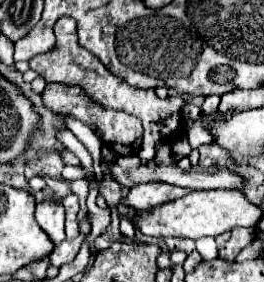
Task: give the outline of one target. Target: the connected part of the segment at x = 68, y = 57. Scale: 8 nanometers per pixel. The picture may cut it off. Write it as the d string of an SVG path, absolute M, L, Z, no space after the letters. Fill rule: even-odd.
M61 17L55 23L55 47L35 55L29 61L29 67L33 71L37 71L41 77L45 77L45 81L57 81L57 83L67 83L67 85L81 85L85 87L85 91L89 91L89 95L93 95L93 99L99 99L101 105L111 107L111 109L121 109L137 119L141 119L143 123L143 131L145 131L145 139L143 139L143 147L139 151L143 161L151 161L155 157L155 143L159 139L175 139L179 137L179 123L181 123L181 107L185 105L183 99L179 97L167 97L167 99L159 99L155 95L153 89L135 89L129 87L129 83L125 83L123 79L117 79L115 75L111 75L107 71L107 67L89 51L81 49L81 45L77 43L77 29L75 29L75 21L69 17Z

